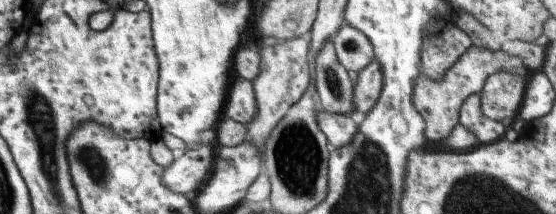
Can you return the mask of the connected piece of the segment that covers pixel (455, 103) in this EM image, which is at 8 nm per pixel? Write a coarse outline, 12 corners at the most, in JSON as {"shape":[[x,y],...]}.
{"shape":[[471,47],[434,82],[417,79],[415,105],[433,147],[460,126],[464,104],[523,61]]}

